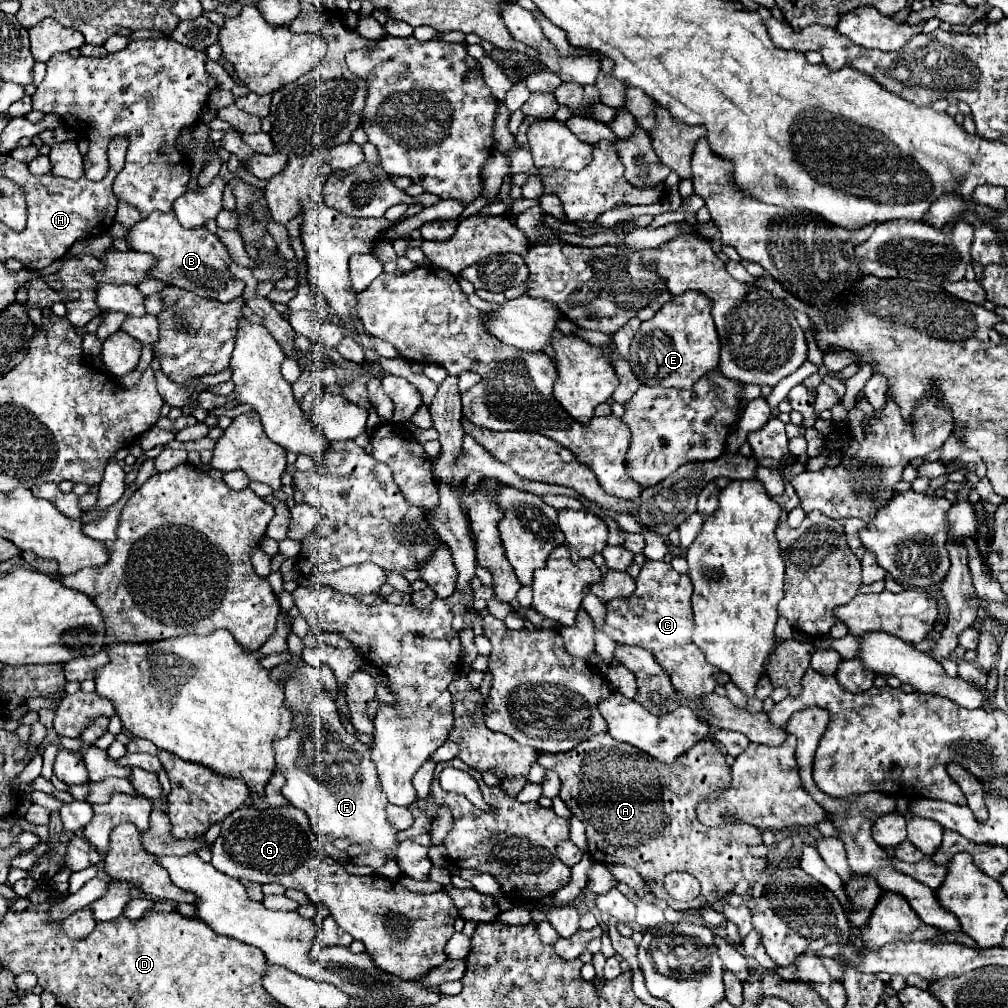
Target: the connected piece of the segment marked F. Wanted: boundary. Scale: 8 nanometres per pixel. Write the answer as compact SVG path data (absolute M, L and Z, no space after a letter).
M284 662L270 670L270 678L276 682L284 682L286 708L292 710L294 722L292 730L286 738L274 742L276 748L276 768L284 774L286 784L282 788L282 796L296 808L308 814L312 830L320 836L328 838L350 838L356 844L368 844L372 850L382 852L384 856L390 852L396 856L396 830L386 822L386 796L380 786L380 778L376 772L376 764L370 758L370 746L362 744L354 734L348 734L342 726L340 714L336 710L336 702L330 692L318 692L316 686L320 682L320 672L316 666L306 662L292 664Z

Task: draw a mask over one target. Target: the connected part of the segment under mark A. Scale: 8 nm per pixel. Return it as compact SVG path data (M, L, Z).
M602 732L572 752L542 754L538 764L560 776L560 798L584 822L588 854L596 862L638 868L646 884L662 884L664 876L674 870L688 872L704 886L704 896L712 896L716 886L716 900L724 898L738 880L752 880L768 868L768 858L754 858L746 852L746 846L762 844L758 828L742 822L710 828L696 818L700 800L726 790L732 780L732 770L712 740L702 740L674 764L664 764Z

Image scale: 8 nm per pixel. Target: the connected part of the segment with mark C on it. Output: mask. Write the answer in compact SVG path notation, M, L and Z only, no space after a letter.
M646 560L636 578L636 590L626 598L620 596L606 602L608 614L602 632L610 636L614 642L642 646L648 652L652 652L656 662L660 662L660 666L668 672L674 688L694 700L714 692L716 686L724 686L726 682L730 682L730 676L722 674L718 668L712 668L704 660L700 648L696 648L694 642L690 640L692 634L690 596L692 582L686 574L678 574L666 562Z

